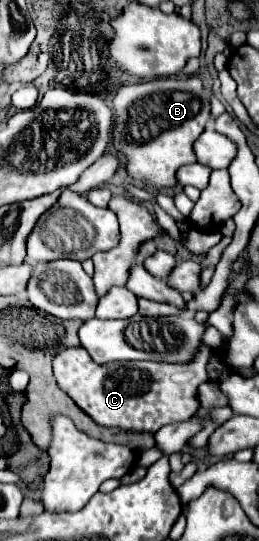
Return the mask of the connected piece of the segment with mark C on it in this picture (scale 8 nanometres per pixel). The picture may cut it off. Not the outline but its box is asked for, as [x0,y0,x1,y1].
[53,342,211,434]

